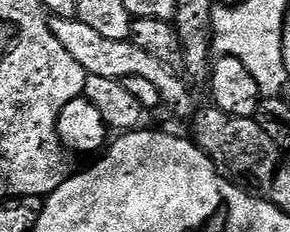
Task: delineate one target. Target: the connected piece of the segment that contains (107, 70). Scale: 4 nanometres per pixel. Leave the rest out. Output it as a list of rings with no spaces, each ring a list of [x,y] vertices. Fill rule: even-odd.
[[[51,17],[49,28],[55,37],[58,37],[59,43],[63,49],[74,57],[75,61],[88,76],[98,79],[116,79],[125,80],[129,76],[141,77],[157,87],[161,93],[162,102],[168,107],[175,108],[176,113],[181,117],[190,118],[197,109],[193,97],[186,83],[177,73],[165,63],[159,61],[157,57],[152,57],[151,53],[144,52],[139,46],[135,45],[131,39],[123,41],[108,40],[107,37],[101,37],[95,29],[88,28],[83,22],[77,19],[65,19]]]

